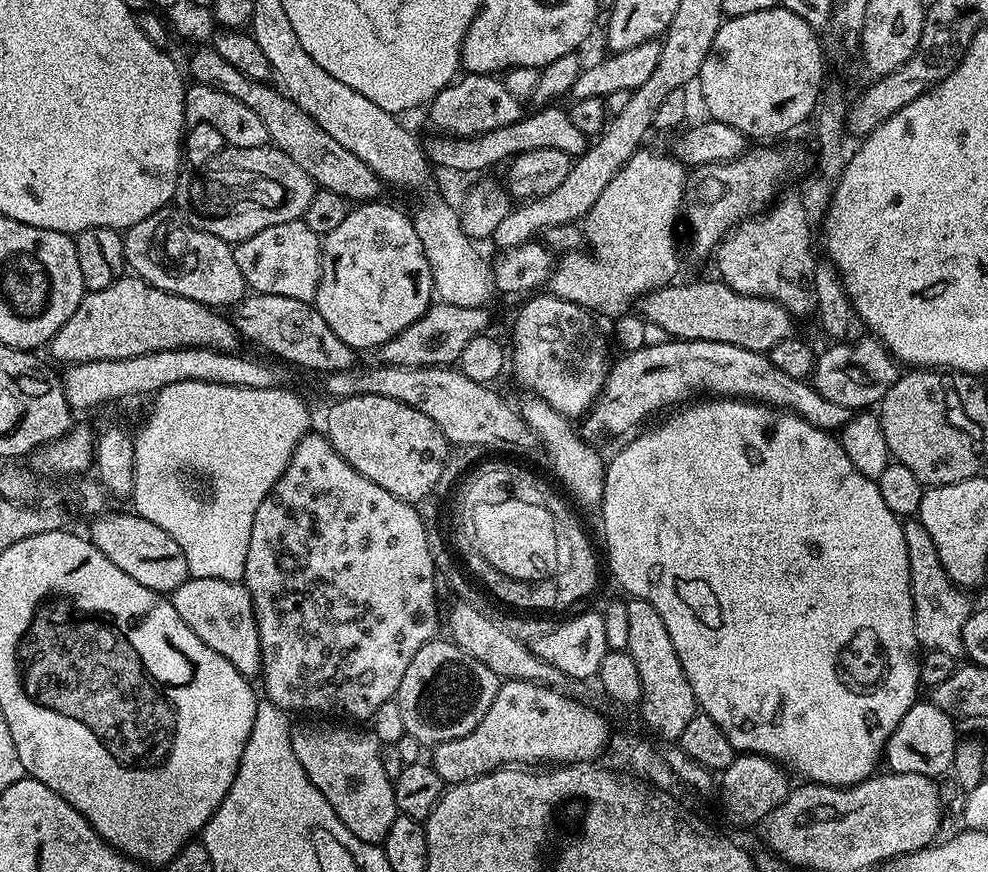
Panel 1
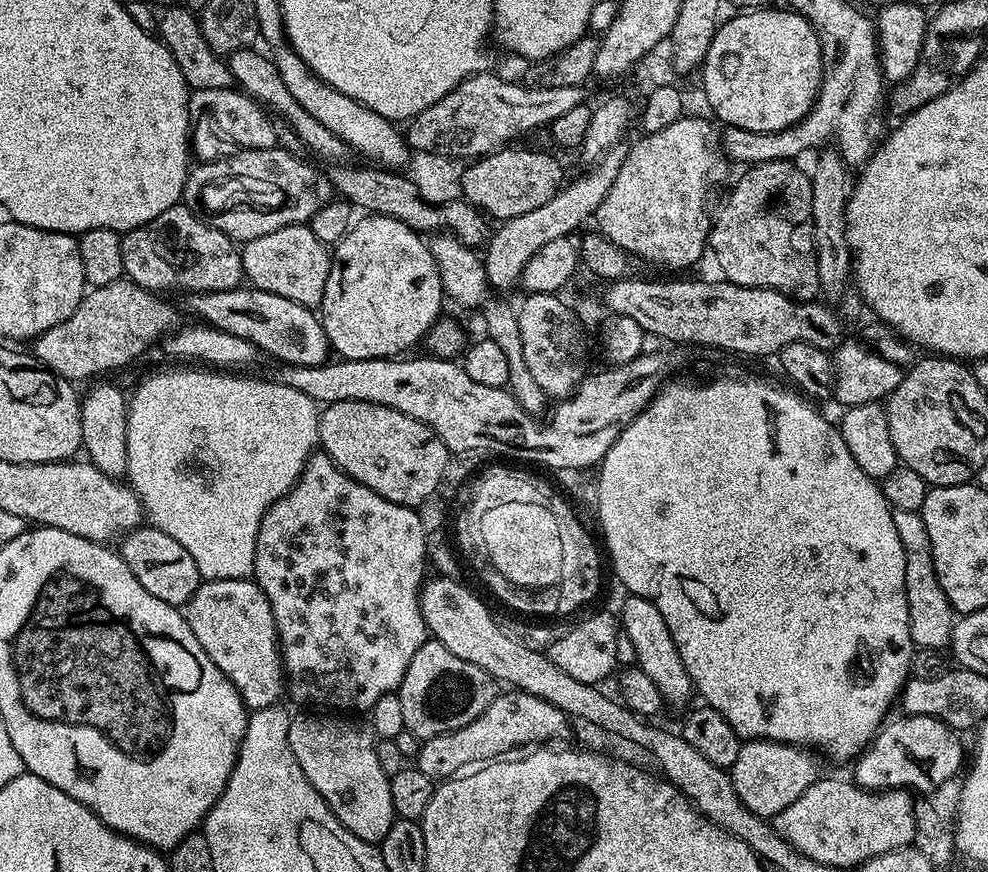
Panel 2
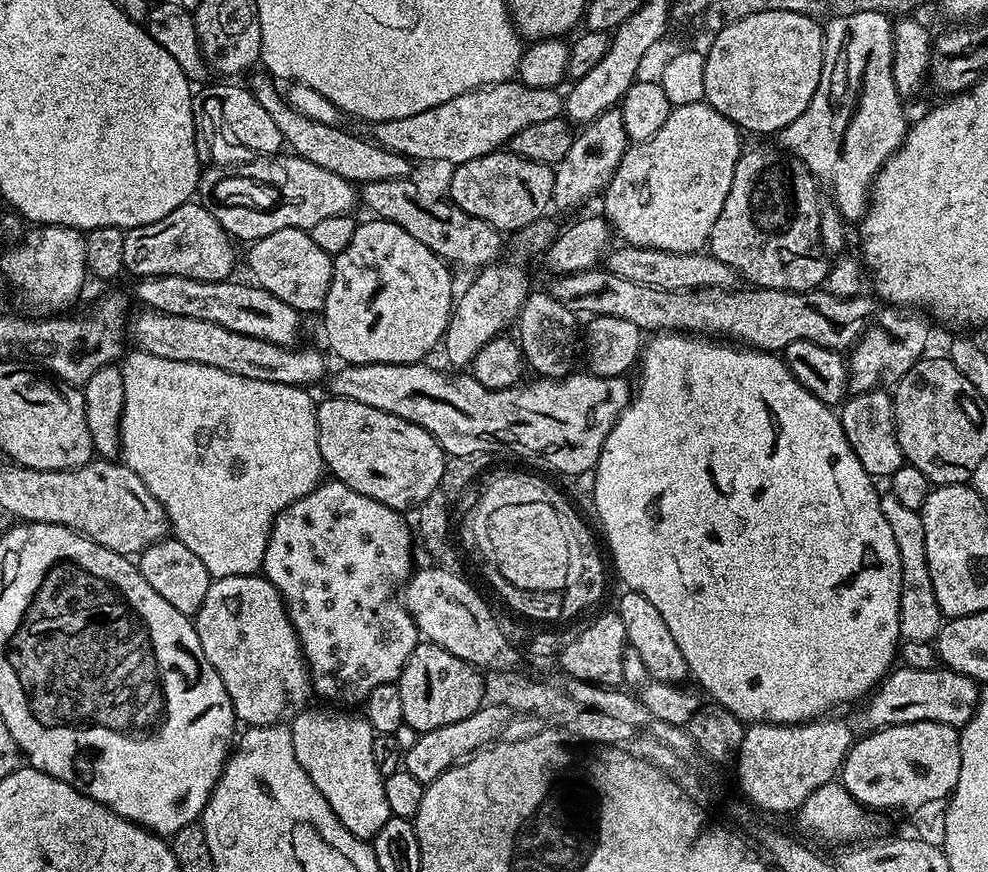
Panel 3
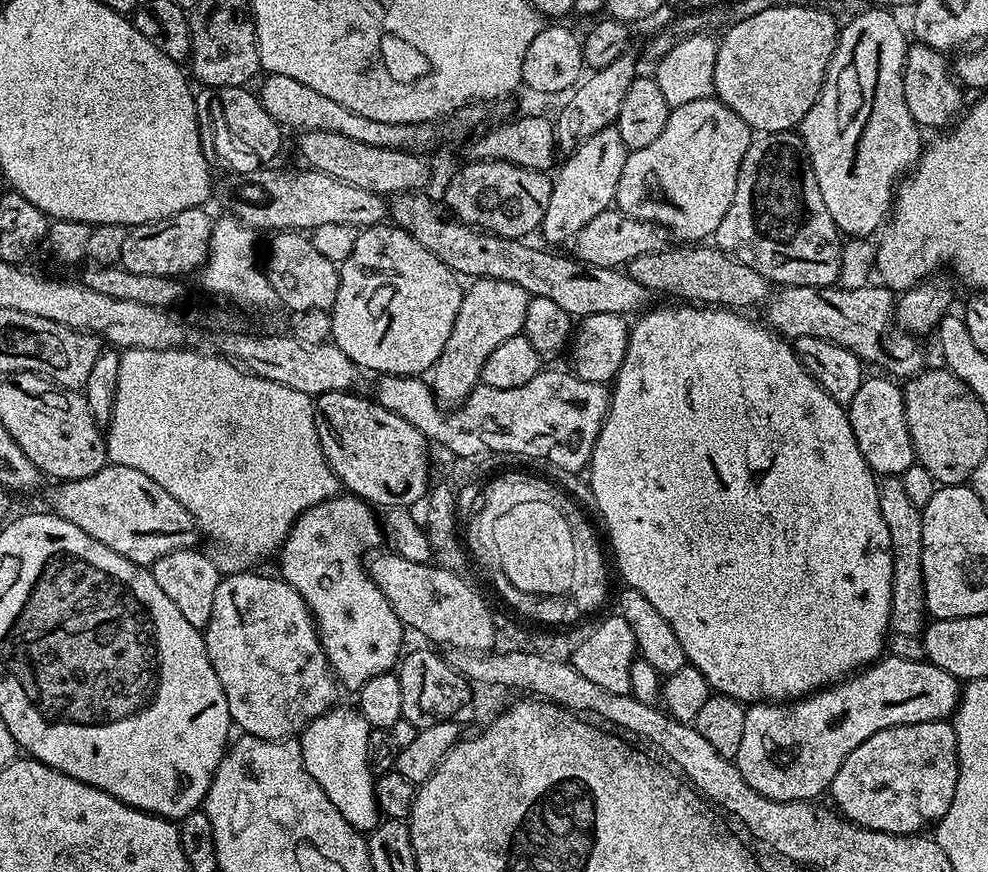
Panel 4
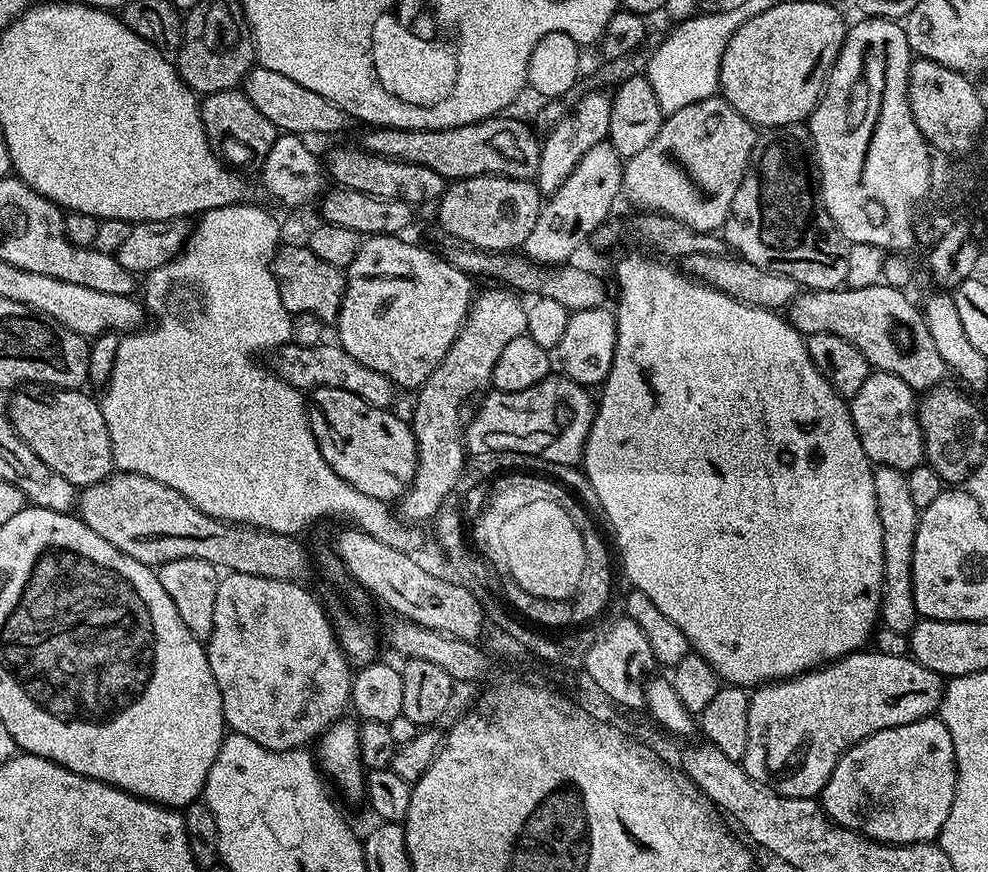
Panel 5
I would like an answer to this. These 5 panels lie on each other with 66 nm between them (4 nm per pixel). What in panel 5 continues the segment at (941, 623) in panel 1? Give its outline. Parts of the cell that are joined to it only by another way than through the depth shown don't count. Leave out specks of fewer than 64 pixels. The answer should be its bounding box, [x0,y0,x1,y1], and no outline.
[872,466,920,633]

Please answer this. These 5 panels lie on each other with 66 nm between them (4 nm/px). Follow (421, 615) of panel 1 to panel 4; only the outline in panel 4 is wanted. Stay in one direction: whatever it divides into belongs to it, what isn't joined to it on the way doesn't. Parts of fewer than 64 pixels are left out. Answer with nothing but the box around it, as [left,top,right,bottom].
[278,494,406,690]

